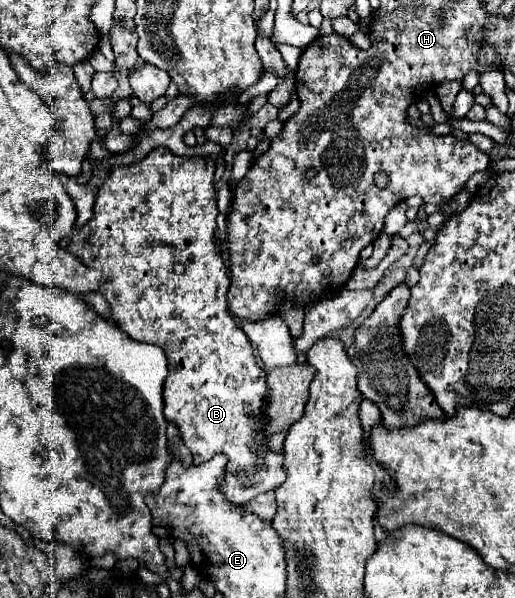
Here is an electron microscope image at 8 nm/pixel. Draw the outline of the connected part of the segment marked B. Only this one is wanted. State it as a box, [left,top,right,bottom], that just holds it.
[63,147,285,505]

